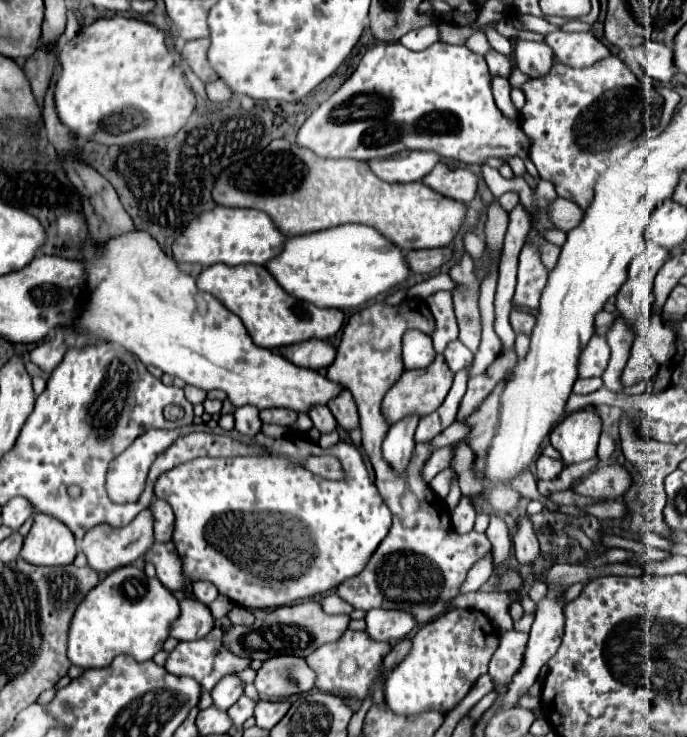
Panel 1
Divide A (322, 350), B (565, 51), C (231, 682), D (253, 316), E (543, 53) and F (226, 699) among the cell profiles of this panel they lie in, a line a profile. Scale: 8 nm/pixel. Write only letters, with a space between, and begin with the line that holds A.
A
B
C F
D
E

